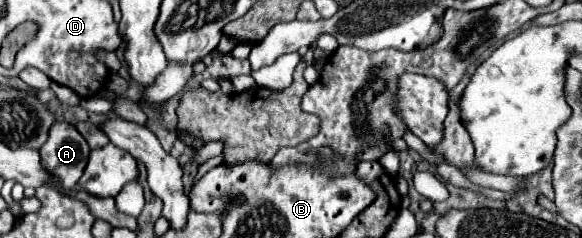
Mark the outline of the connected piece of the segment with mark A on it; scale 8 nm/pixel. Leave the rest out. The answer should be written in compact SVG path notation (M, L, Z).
M55 122L47 142L39 148L39 154L45 170L49 170L65 188L73 188L83 176L91 148L73 124Z

